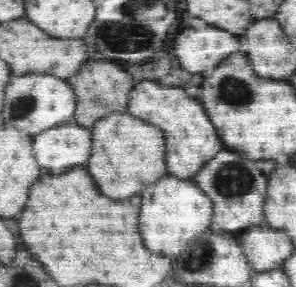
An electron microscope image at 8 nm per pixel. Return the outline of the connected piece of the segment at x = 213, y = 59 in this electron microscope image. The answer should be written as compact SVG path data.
M186 28L176 38L176 58L180 66L189 73L200 72L204 75L216 69L225 57L232 52L244 50L243 42L236 35L220 28Z

